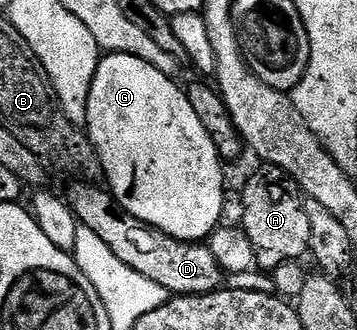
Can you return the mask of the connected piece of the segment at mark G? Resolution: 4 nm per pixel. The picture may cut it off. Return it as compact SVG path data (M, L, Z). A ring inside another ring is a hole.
M106 54L99 61L98 71L92 80L92 92L88 96L88 112L86 113L85 129L89 133L91 144L98 151L98 159L102 162L102 174L104 178L110 181L108 183L110 193L116 196L116 200L129 214L136 216L141 222L146 223L147 226L152 226L156 230L162 230L173 238L179 238L181 242L202 242L203 240L209 239L210 235L218 229L220 223L223 221L224 207L228 202L228 184L222 179L224 160L218 154L218 149L212 140L212 136L208 136L208 132L204 128L200 116L186 98L183 87L181 85L178 87L178 85L179 83L175 79L164 76L164 72L152 68L152 64L148 64L136 56Z

